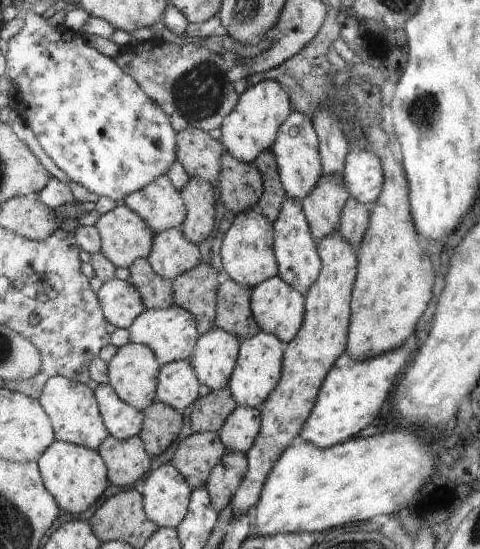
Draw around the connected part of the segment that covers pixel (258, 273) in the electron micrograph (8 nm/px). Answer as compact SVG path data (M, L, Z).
M247 209L234 215L221 244L224 274L239 286L252 289L257 284L278 275L277 259L273 250L273 224L258 209Z

